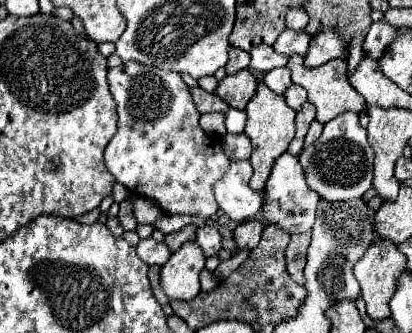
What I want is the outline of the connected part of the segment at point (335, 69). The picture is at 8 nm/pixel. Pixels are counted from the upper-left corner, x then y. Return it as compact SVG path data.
M291 55L287 67L289 67L289 71L291 71L293 83L301 85L301 87L307 91L309 103L313 103L315 109L317 109L315 119L317 119L319 123L327 123L327 121L331 121L333 117L341 115L343 111L357 111L357 113L365 111L367 105L365 105L363 97L361 97L361 95L349 85L349 81L347 81L347 61L343 61L343 59L333 59L333 61L329 61L329 63L321 65L321 67L309 69L309 67L303 65L303 57L301 57L301 55Z

